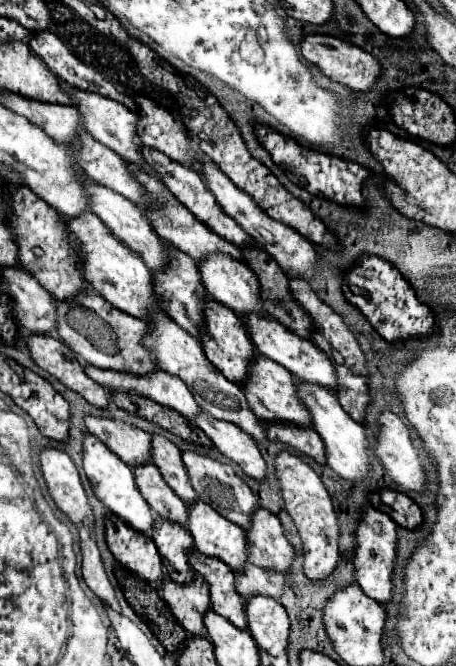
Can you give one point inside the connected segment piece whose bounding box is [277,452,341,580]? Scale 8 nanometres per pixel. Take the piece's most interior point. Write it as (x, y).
(307, 500)

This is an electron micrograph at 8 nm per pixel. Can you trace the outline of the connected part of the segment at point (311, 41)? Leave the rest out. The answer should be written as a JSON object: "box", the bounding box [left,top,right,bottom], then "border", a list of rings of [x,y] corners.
{"box":[301,34,381,92],"border":[[[311,34],[307,38],[303,38],[301,42],[301,52],[303,56],[317,64],[321,68],[323,74],[327,74],[331,80],[335,82],[341,82],[345,86],[349,86],[351,90],[359,90],[359,92],[371,92],[375,82],[381,78],[381,62],[371,56],[369,52],[361,50],[359,46],[355,44],[349,44],[349,42],[343,42],[339,38],[333,38],[333,36],[319,36],[319,34]]]}

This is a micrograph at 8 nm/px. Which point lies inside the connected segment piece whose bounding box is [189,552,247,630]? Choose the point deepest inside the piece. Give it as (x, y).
(226, 602)

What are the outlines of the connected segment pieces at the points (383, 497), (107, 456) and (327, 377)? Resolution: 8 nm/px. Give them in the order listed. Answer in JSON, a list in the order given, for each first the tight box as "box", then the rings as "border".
[{"box":[379,490,423,528],"border":[[[381,490],[379,500],[385,504],[387,514],[397,522],[401,528],[419,528],[423,524],[423,512],[421,508],[403,492],[395,490]]]},{"box":[83,436,157,536],"border":[[[87,436],[85,442],[83,442],[83,468],[85,468],[85,474],[93,486],[93,492],[95,496],[113,512],[117,514],[123,522],[127,522],[133,530],[141,532],[141,534],[147,534],[151,536],[151,530],[153,530],[153,524],[157,520],[157,512],[145,502],[145,498],[141,496],[139,488],[137,488],[137,482],[135,482],[135,474],[133,474],[133,468],[129,468],[125,462],[121,462],[103,442],[99,442],[95,436]]]},{"box":[243,316,337,392],"border":[[[245,316],[243,322],[247,324],[249,328],[249,334],[251,334],[251,340],[255,342],[257,350],[271,358],[273,362],[281,364],[283,368],[287,368],[295,378],[303,380],[303,382],[313,382],[317,386],[323,386],[331,392],[337,390],[337,374],[335,374],[335,368],[333,368],[333,362],[329,360],[329,356],[325,356],[321,352],[321,348],[317,348],[311,340],[307,342],[305,338],[299,338],[297,334],[291,334],[283,324],[279,324],[277,320],[273,318],[261,318],[261,316]]]}]

